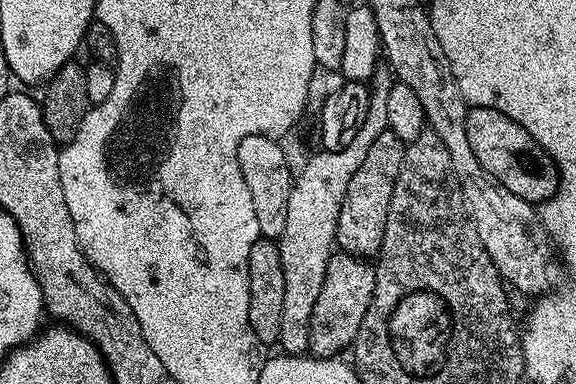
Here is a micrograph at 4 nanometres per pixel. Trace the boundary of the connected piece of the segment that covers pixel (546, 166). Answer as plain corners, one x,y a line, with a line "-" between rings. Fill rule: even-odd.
481,105
469,108
466,115
466,136
470,138
470,148
480,166
504,192
518,195
518,199
543,203
560,189
560,170
550,154
522,126
514,123
512,117
502,115
502,111

